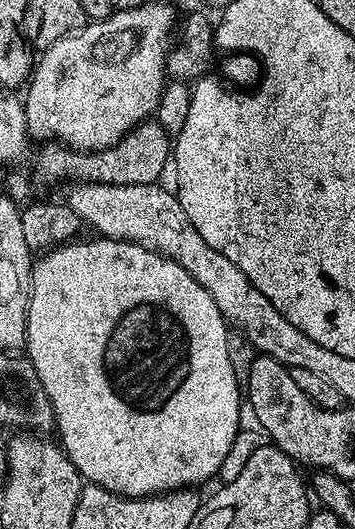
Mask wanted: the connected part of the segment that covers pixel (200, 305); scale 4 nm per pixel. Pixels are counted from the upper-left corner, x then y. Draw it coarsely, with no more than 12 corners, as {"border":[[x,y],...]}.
{"border":[[136,241],[33,262],[24,353],[76,471],[218,477],[212,295]]}

